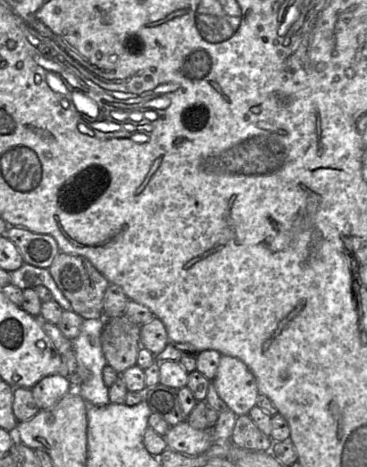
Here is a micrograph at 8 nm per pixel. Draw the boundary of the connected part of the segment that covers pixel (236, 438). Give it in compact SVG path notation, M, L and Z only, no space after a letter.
M249 415L237 417L230 442L241 448L253 451L270 451L274 441L264 435Z

